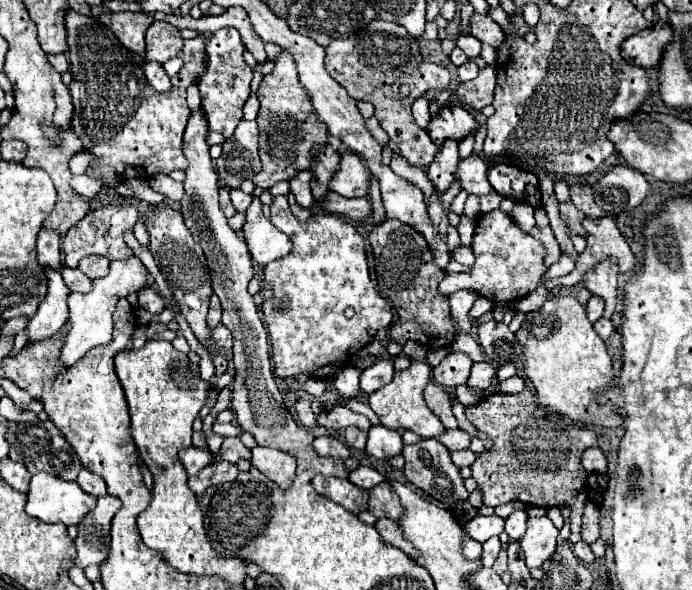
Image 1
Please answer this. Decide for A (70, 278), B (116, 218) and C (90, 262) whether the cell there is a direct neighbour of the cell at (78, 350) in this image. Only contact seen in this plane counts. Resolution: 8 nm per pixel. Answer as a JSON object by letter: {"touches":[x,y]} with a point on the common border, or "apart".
{"A":{"touches":[84,292]},"B":{"touches":[121,259]},"C":{"touches":[104,275]}}

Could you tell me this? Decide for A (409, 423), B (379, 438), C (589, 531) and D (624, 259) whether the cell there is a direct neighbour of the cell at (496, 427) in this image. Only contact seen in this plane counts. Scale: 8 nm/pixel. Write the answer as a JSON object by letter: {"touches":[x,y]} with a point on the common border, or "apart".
{"A":"apart","B":"apart","C":{"touches":[582,515]},"D":"apart"}

